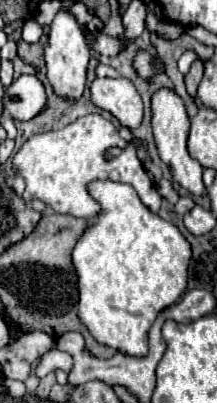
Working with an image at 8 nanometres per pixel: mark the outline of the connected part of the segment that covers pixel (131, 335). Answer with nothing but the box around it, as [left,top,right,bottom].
[72,181,192,355]

